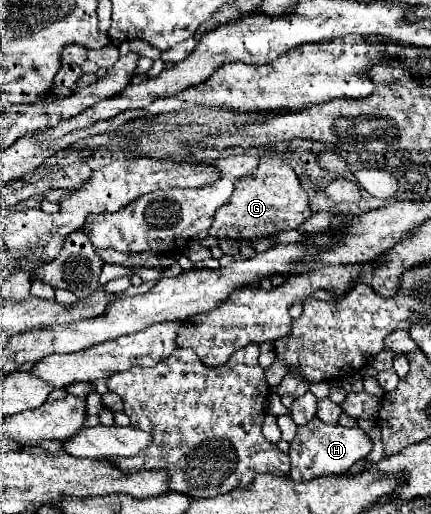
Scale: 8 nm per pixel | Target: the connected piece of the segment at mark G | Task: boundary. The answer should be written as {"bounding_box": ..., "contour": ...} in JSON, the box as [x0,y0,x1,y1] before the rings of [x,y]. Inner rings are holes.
{"bounding_box":[208,157,312,239],"contour":[[[260,157],[258,167],[236,181],[232,197],[214,213],[214,223],[208,233],[216,239],[272,237],[280,231],[296,229],[310,215],[312,211],[308,207],[308,195],[300,187],[294,169],[282,159]]]}

